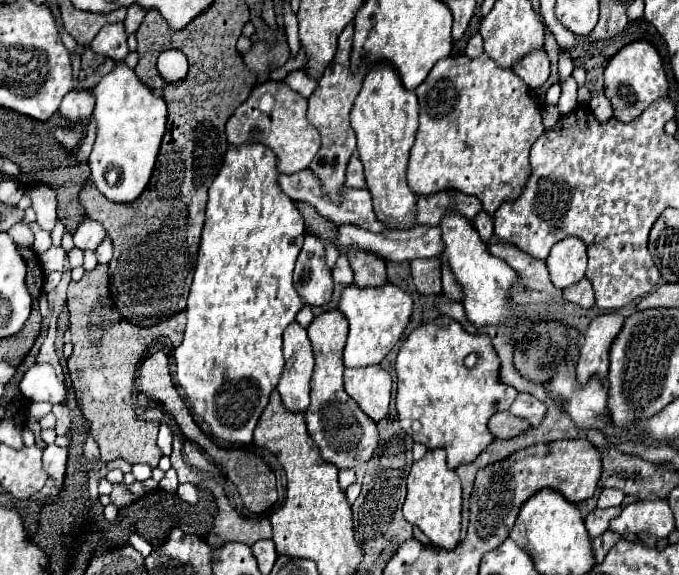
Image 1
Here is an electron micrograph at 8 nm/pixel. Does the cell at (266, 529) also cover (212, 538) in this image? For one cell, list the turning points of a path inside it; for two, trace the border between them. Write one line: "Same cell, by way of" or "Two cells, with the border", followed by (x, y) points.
Same cell, by way of (239, 536)

